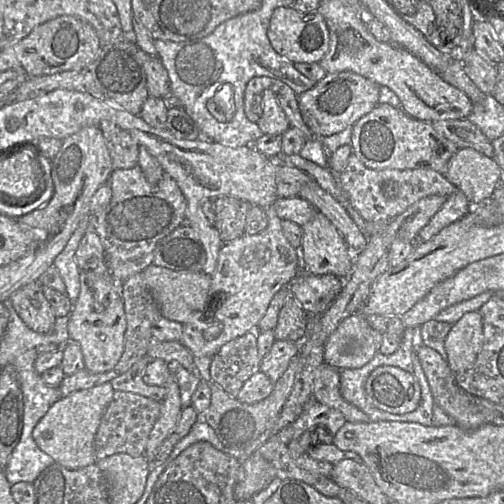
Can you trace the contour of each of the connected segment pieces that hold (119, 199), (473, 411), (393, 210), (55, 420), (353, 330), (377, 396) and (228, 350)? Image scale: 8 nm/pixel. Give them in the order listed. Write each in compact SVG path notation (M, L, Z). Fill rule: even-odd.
M137 165L131 169L114 169L109 185L112 196L108 205L100 212L90 215L88 231L95 232L105 249L105 261L118 283L132 275L142 273L153 264L154 251L158 242L179 226L186 223L187 202L175 179L164 172L162 179L155 185L149 183Z
M423 345L417 348L416 355L428 380L435 404L451 416L456 425L465 430L474 430L484 424L490 424L481 411L480 399L483 398L470 394L456 383L455 374L442 354Z
M355 154L348 158L345 168L338 174L338 180L353 208L369 224L387 224L424 197L448 197L458 191L442 173L435 170L374 170L365 166Z
M107 382L79 390L57 400L32 431L37 446L53 460L69 469L80 469L97 462L94 438L101 417L111 402L115 390Z
M362 315L343 320L325 343L324 362L337 369L366 365L378 352L383 335L374 330Z
M396 366L375 368L366 380L365 392L375 407L393 414L415 410L421 399L415 376Z
M256 331L235 338L211 357L210 383L219 385L229 395L236 397L243 384L260 371L261 359Z

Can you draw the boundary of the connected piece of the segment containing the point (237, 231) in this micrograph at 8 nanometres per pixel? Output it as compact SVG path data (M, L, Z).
M219 196L213 200L215 211L214 226L223 243L244 235L246 216L251 204L232 196Z

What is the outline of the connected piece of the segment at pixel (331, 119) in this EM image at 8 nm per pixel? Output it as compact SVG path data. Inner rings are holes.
M350 71L327 73L309 90L298 95L303 120L317 137L330 136L352 126L379 103L380 85Z

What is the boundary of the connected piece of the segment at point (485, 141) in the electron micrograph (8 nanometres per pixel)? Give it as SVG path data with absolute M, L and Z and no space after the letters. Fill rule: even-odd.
M467 119L439 120L432 123L434 129L448 140L452 141L459 149L472 148L493 158L494 150L492 141L480 128Z

